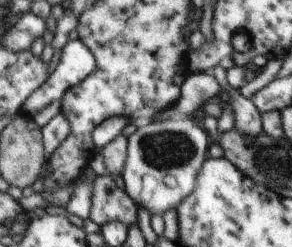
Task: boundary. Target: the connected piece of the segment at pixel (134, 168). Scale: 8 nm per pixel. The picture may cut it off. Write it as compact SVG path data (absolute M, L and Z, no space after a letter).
M181 116L168 120L152 119L150 121L150 124L137 128L134 133L129 136L128 140L128 158L126 159L124 170L121 173L125 183L124 189L126 190L126 192L131 196L131 199L134 199L138 203L139 207L149 210L151 212L151 215L161 216L163 215L163 213L165 213L165 211L169 211L169 209L176 209L176 207L179 205L179 202L181 202L184 197L187 197L187 195L189 195L189 193L194 190L196 173L199 171L201 164L208 157L208 146L210 144L208 135L205 133L205 131L201 130L197 125L195 125L195 123L193 123L190 116Z

